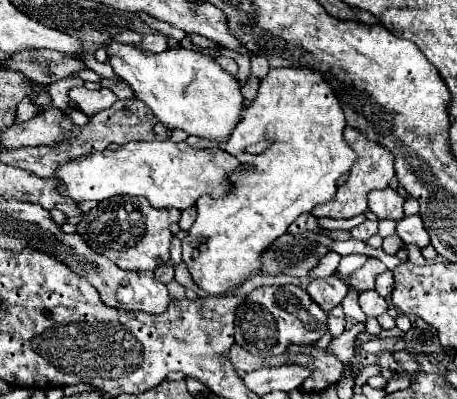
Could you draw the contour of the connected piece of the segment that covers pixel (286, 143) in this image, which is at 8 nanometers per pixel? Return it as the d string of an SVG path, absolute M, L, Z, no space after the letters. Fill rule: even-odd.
M270 69L268 77L260 81L256 99L250 103L242 121L234 127L234 133L224 145L224 149L234 155L240 165L250 165L254 169L230 173L230 189L220 199L200 197L196 201L198 219L188 231L188 237L182 241L182 259L188 265L194 283L202 291L210 295L232 295L232 291L238 289L246 279L262 273L262 253L288 231L290 223L298 215L310 213L316 205L334 199L340 173L348 173L356 159L354 149L342 137L344 127L346 121L338 97L334 95L334 89L322 79L322 75L310 69ZM262 139L272 143L264 153L246 153L248 145L254 145Z

